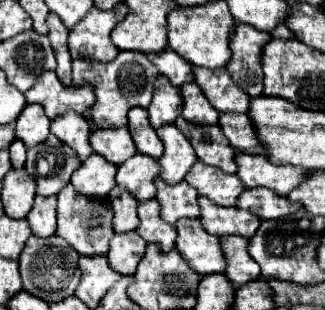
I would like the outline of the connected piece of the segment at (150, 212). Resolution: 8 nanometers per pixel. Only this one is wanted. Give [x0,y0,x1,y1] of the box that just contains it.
[135,199,175,251]

